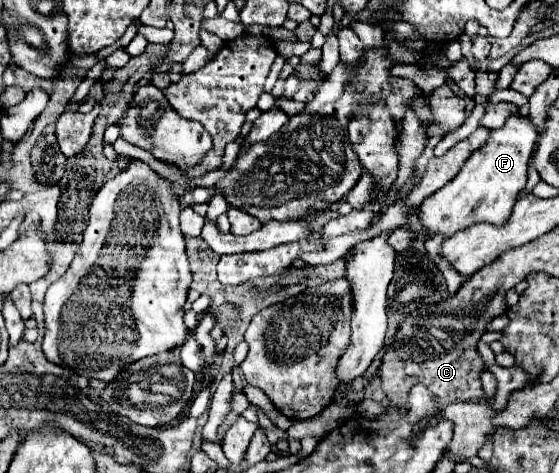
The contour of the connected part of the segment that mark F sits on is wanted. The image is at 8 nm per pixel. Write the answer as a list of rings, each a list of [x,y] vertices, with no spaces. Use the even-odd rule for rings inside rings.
[[[524,117],[508,119],[504,127],[490,131],[484,147],[474,151],[466,159],[460,173],[422,203],[418,211],[422,227],[428,233],[442,233],[450,237],[456,231],[482,221],[504,225],[510,217],[518,193],[526,185],[528,161],[534,153],[536,139],[538,139],[536,127]]]

